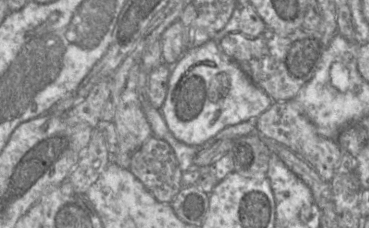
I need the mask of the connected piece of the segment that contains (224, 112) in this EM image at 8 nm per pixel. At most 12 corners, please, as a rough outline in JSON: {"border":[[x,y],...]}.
{"border":[[212,39],[172,66],[161,113],[203,144],[273,102]]}

